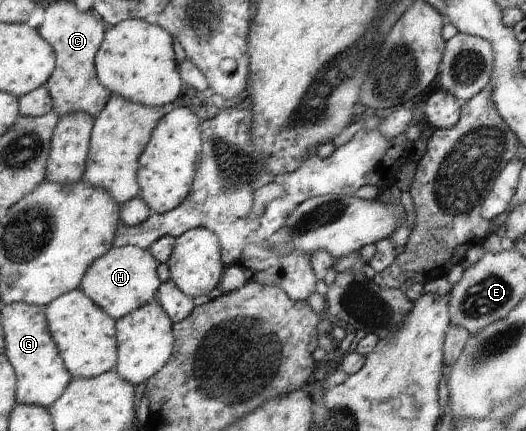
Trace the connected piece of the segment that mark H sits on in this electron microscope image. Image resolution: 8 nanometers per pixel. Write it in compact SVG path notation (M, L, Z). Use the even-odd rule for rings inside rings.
M134 245L114 246L88 268L80 289L118 320L156 298L156 292L163 284L158 278L158 264L149 250Z

